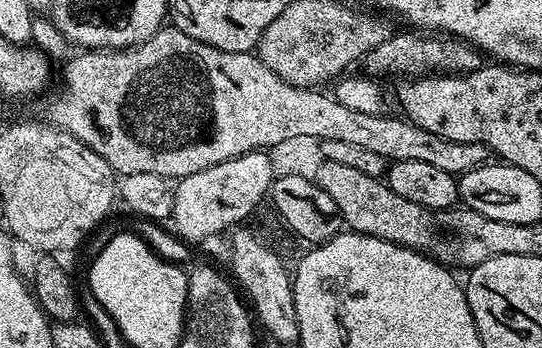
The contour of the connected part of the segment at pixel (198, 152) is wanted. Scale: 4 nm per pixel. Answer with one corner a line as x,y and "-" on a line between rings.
161,28
157,34
150,36
150,40
138,42
134,46
123,50
84,50
77,58
72,58
64,66
64,79
60,82
60,91
49,100
44,106
43,117
58,129
64,129
70,135
77,137
82,144
88,145
103,160
106,160
112,170
117,175
125,176
132,173
156,173
158,176
167,180
179,180
190,176
194,172
202,172
202,168
210,168
222,164
231,158
241,158
243,154
249,154
251,150
267,151
287,140
290,136
314,136
321,140
338,140
343,143
358,144
359,147
366,148
367,151
376,152
378,155
387,159
389,163
401,162
402,160
419,160
419,162
430,164
434,168
442,168
442,172
450,172
454,175
462,175
470,172
474,168
485,165
489,161
490,151
482,144
466,144
465,142
455,142
446,140
442,136
434,136
434,132
426,132
418,124
409,122
403,116
391,118
391,113
385,112
378,115
366,115
358,112
354,108
346,108
346,104
338,104
334,96
328,98
316,88
305,88
303,86
291,86
286,80
282,80
255,53
235,54
234,52
222,52
210,44
202,44
186,32
175,28

